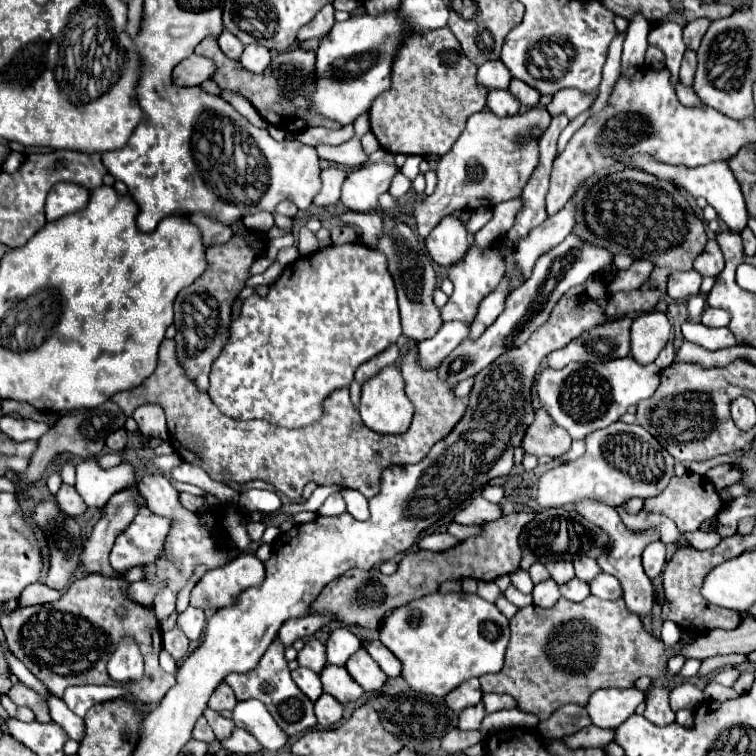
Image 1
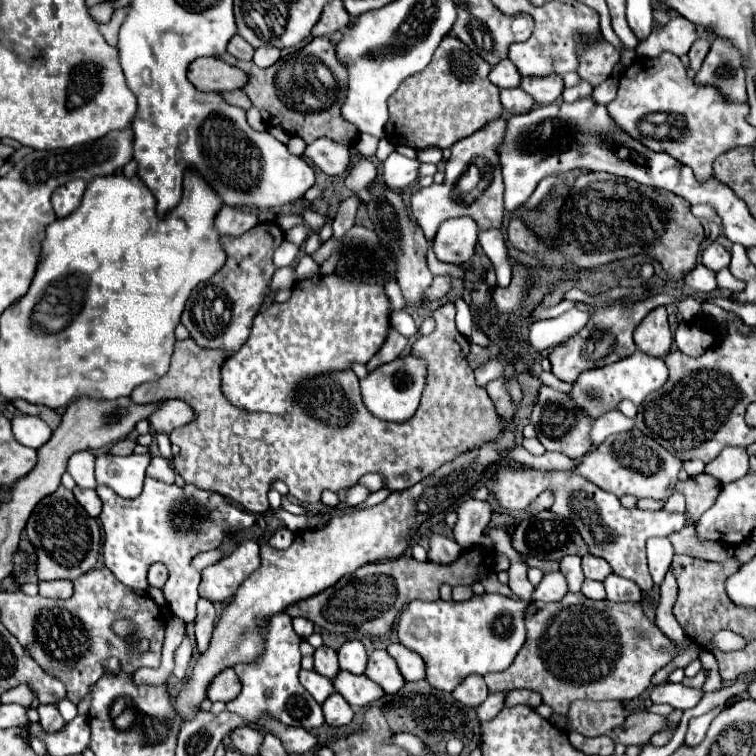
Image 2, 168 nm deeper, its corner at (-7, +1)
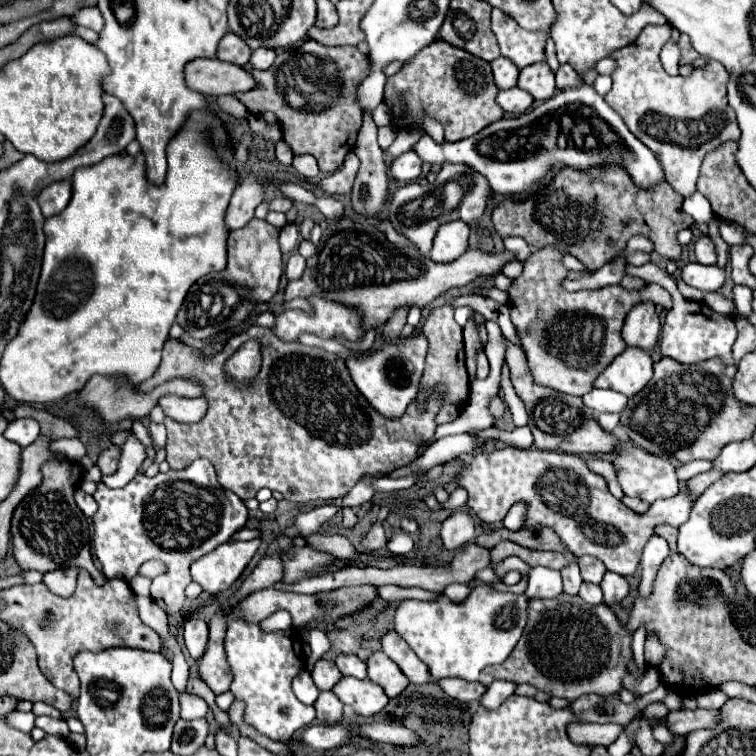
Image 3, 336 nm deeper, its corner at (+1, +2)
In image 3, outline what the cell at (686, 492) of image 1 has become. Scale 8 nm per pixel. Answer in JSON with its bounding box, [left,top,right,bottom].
[687,470,723,496]

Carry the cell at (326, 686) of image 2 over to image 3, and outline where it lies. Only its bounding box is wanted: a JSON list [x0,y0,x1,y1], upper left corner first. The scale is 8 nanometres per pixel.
[293,670,319,704]

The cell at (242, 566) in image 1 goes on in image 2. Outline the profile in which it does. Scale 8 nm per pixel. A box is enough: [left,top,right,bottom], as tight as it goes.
[199,541,261,603]

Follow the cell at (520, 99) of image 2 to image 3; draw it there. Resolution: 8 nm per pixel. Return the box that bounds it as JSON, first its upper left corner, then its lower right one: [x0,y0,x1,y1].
[497,86,535,114]

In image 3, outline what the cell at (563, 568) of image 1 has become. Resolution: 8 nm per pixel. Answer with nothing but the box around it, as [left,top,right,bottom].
[561,562,581,596]

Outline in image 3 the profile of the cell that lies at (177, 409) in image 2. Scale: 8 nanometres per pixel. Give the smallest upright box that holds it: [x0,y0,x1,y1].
[159,396,207,422]

